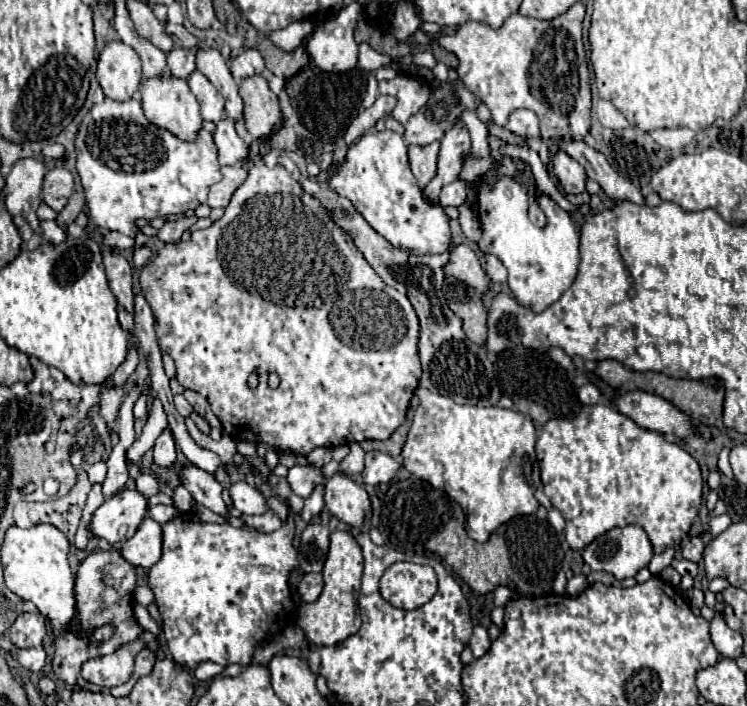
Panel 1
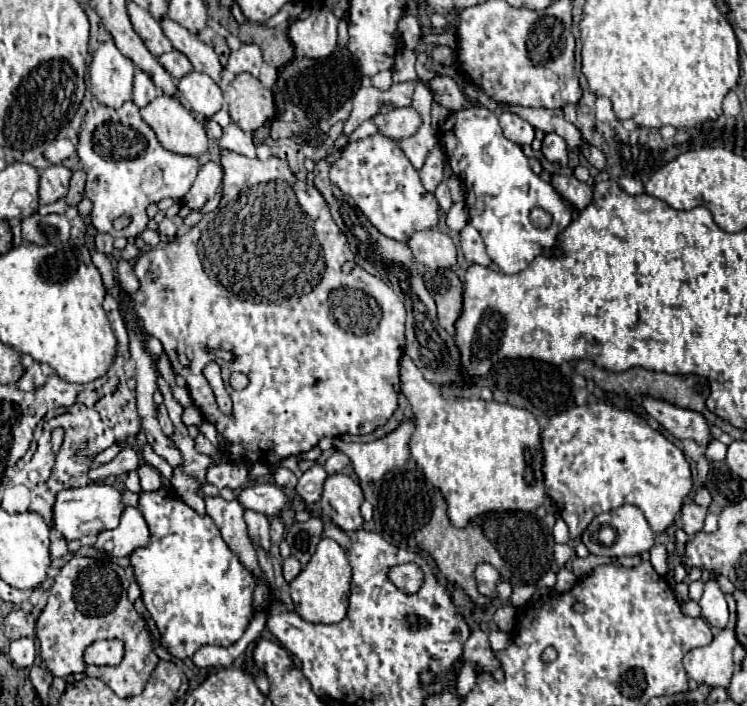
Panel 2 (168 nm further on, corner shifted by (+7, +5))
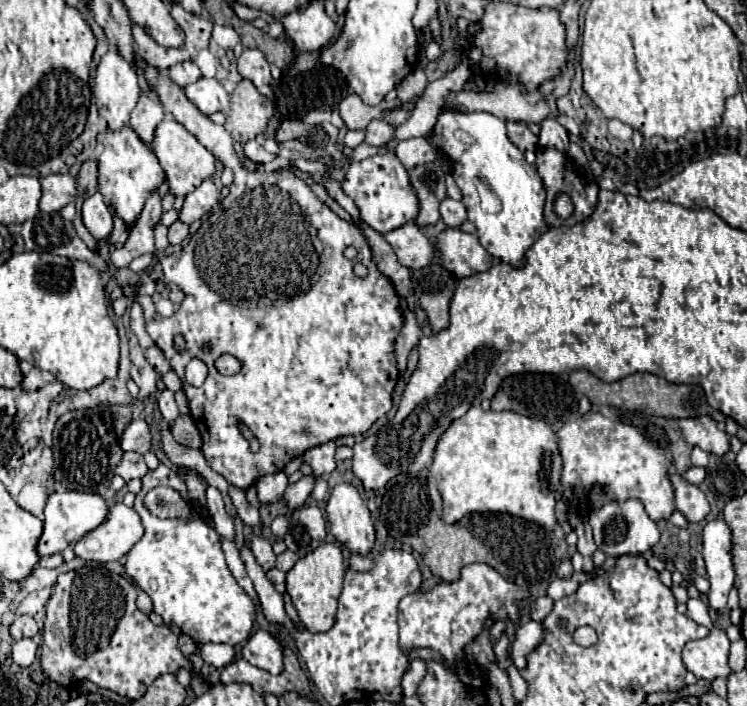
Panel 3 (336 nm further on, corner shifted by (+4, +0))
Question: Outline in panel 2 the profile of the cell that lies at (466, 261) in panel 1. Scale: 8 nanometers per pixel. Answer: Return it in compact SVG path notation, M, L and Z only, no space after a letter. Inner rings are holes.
M436 229L416 231L408 239L408 247L412 249L418 263L430 269L452 267L456 263L456 245L454 241Z

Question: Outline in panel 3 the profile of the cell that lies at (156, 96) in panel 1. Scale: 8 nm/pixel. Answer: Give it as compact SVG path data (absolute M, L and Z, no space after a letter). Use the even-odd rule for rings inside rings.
M165 118L159 122L155 128L155 138L153 138L153 152L159 158L167 180L169 180L169 192L177 196L185 196L187 192L195 190L203 180L211 178L215 172L215 158L213 154L189 132L185 126L181 126L173 118Z

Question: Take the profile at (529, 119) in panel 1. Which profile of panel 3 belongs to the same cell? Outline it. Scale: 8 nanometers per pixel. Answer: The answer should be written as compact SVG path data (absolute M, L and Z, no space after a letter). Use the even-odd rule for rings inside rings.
M507 122L507 136L521 152L537 148L537 136L527 128L525 122Z

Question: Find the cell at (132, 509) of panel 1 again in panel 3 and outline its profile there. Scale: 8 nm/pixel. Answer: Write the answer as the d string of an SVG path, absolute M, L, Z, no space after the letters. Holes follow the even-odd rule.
M55 492L49 496L45 506L45 522L43 522L43 536L39 538L37 552L39 556L49 556L63 552L67 546L73 546L73 542L79 542L89 530L95 530L105 522L109 516L109 502L101 498L101 494L89 494L89 492Z

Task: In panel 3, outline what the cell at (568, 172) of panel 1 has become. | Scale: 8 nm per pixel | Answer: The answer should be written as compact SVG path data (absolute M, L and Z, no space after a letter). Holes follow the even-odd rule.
M543 120L541 122L539 144L543 148L555 148L561 154L567 154L567 150L569 150L569 134L557 120Z

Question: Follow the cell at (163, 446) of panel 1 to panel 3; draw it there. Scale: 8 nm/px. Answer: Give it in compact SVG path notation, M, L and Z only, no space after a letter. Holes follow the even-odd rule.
M163 390L161 392L161 396L159 396L159 410L161 410L163 418L169 422L169 426L173 426L177 416L179 416L179 410L177 410L177 404L173 400L173 392L171 390Z

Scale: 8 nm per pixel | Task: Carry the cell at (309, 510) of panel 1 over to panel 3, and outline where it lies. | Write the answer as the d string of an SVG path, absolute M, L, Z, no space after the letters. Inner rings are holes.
M317 476L315 486L313 486L313 490L311 490L311 498L313 498L315 502L323 502L323 500L329 498L329 486L327 486L327 480L325 480L325 478L319 478L319 476Z

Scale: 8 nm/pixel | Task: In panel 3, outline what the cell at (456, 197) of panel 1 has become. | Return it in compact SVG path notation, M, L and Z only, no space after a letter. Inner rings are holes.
M445 198L441 202L441 220L449 226L449 228L457 228L467 220L467 212L463 202L455 202L451 198Z

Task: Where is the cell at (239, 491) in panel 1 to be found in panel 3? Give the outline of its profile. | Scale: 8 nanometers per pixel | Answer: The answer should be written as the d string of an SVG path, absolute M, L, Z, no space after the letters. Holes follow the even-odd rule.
M303 476L297 484L291 484L285 494L281 496L281 502L289 508L289 510L297 510L305 504L305 500L309 498L311 494L311 488L313 488L313 480L315 476Z

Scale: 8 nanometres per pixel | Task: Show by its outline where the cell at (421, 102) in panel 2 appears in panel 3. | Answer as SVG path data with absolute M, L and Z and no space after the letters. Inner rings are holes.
M409 138L397 144L395 154L407 170L413 170L413 166L433 162L437 158L437 148L427 138Z

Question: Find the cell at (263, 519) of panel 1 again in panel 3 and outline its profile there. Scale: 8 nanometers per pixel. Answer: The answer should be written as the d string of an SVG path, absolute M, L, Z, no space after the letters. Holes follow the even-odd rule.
M253 536L251 540L251 550L257 558L257 562L263 566L263 570L271 570L275 568L275 554L273 554L273 548L271 548L271 542L265 538L265 536Z

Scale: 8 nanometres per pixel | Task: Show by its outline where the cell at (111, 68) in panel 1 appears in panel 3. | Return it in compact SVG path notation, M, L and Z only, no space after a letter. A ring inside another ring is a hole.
M109 50L95 70L94 81L92 94L99 114L107 120L107 126L111 130L119 130L123 124L129 122L129 114L137 104L141 92L137 72L133 70L133 66L129 66L129 62L125 62L125 58L121 58L121 54L117 54L117 50Z

